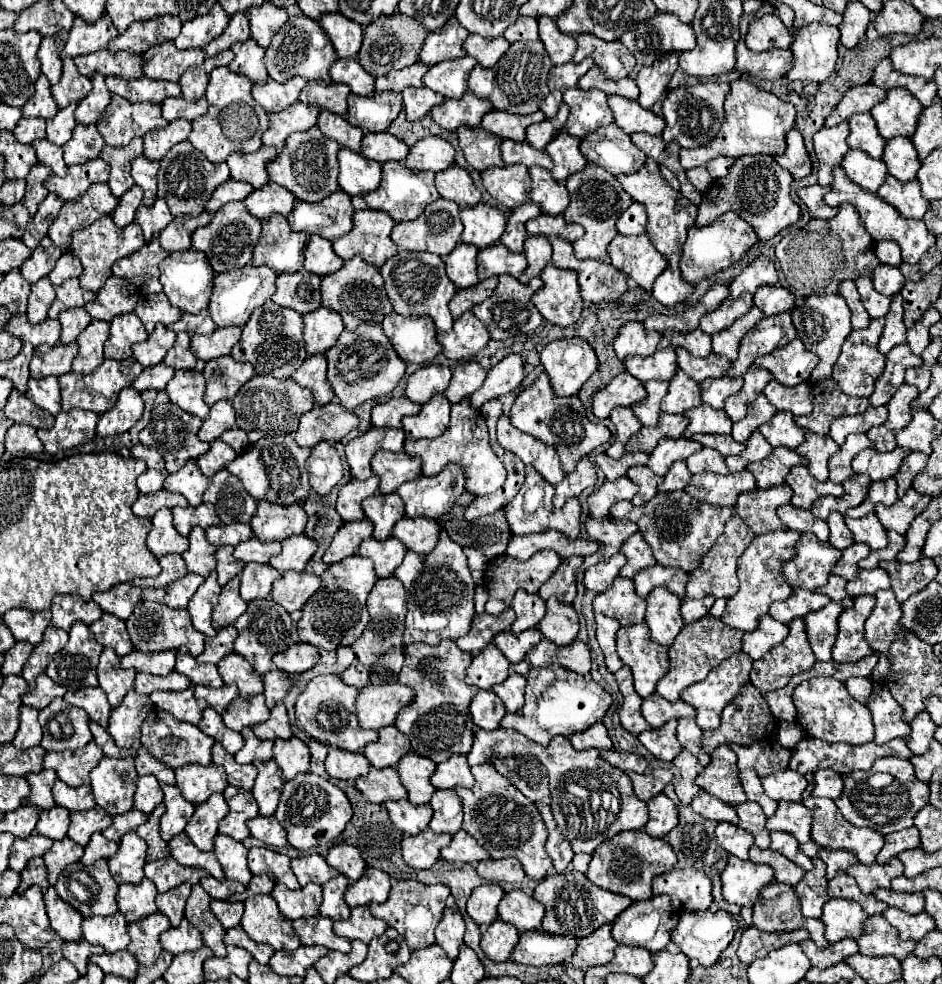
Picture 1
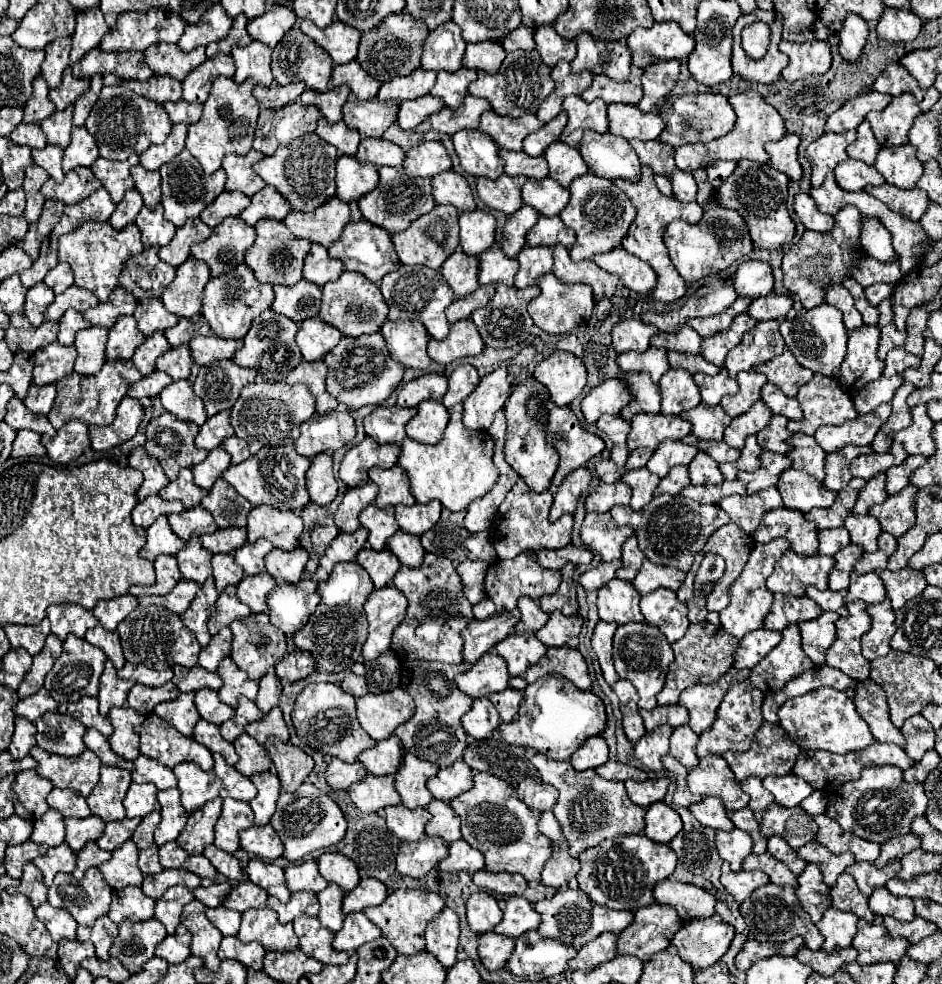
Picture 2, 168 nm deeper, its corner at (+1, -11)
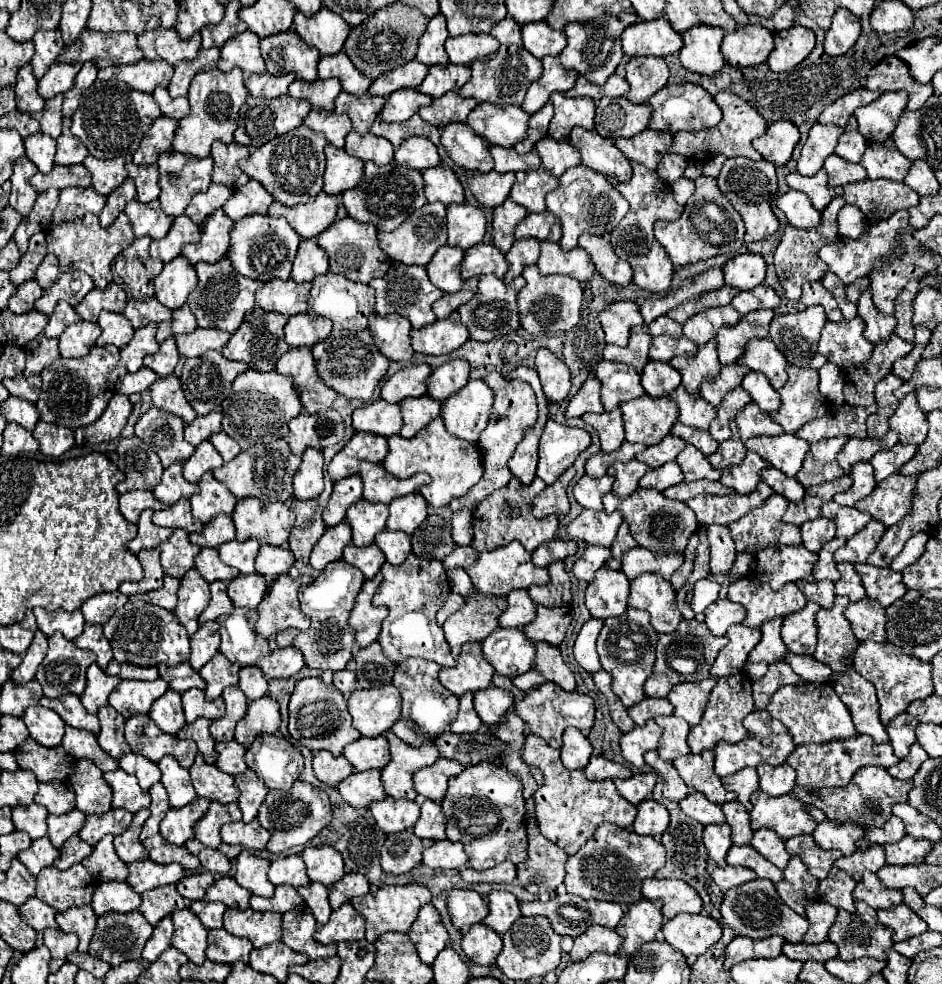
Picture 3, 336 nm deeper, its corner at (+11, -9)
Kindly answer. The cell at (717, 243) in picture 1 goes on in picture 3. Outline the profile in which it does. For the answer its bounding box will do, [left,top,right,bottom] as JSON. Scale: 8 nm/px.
[654,175,744,267]

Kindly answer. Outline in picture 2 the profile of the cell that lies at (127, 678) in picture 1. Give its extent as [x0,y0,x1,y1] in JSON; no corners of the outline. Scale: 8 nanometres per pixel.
[98,661,132,715]

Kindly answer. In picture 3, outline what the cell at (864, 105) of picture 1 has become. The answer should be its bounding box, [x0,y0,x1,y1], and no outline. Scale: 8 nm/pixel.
[818,87,882,127]

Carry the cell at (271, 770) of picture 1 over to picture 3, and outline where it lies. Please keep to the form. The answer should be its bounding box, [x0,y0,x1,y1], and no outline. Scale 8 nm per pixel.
[234,769,268,823]

